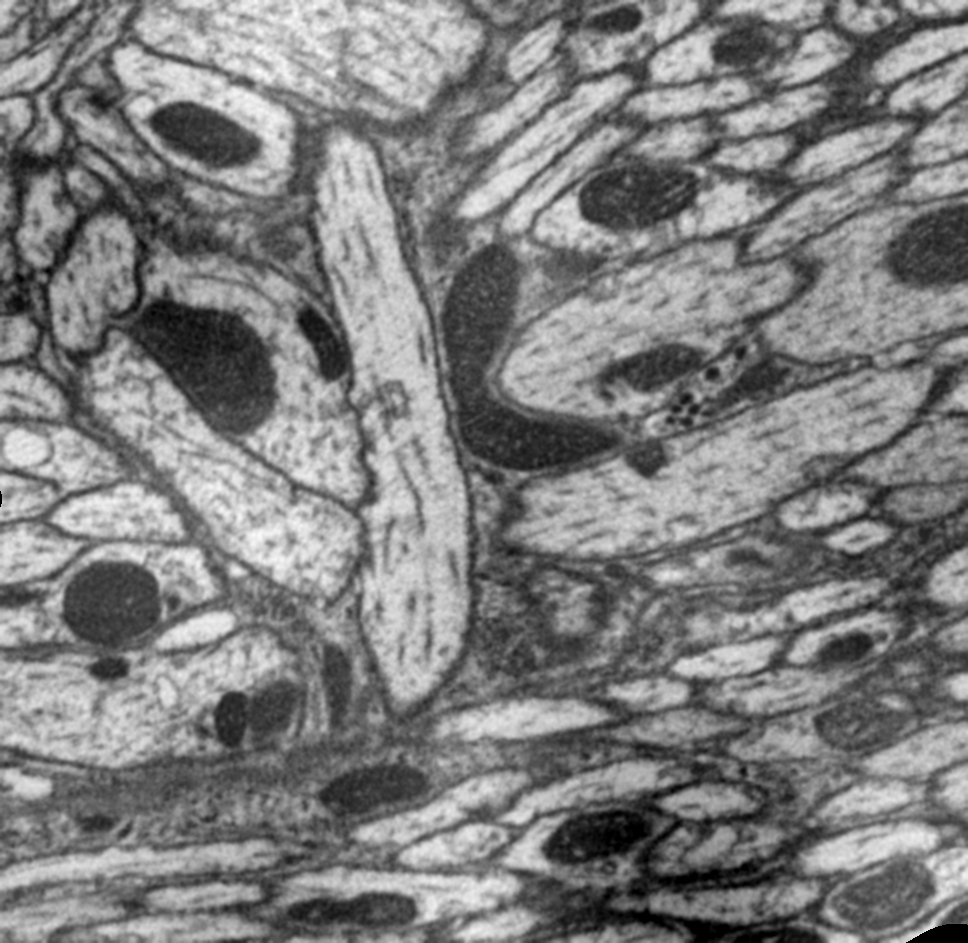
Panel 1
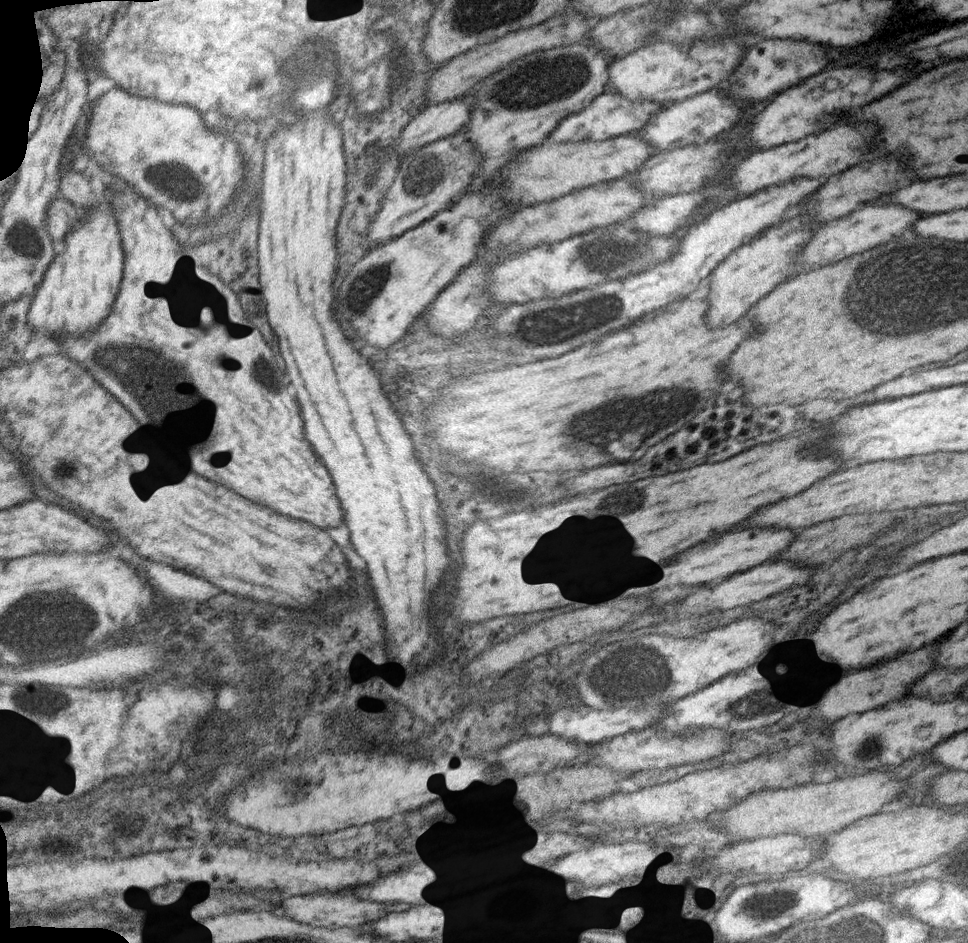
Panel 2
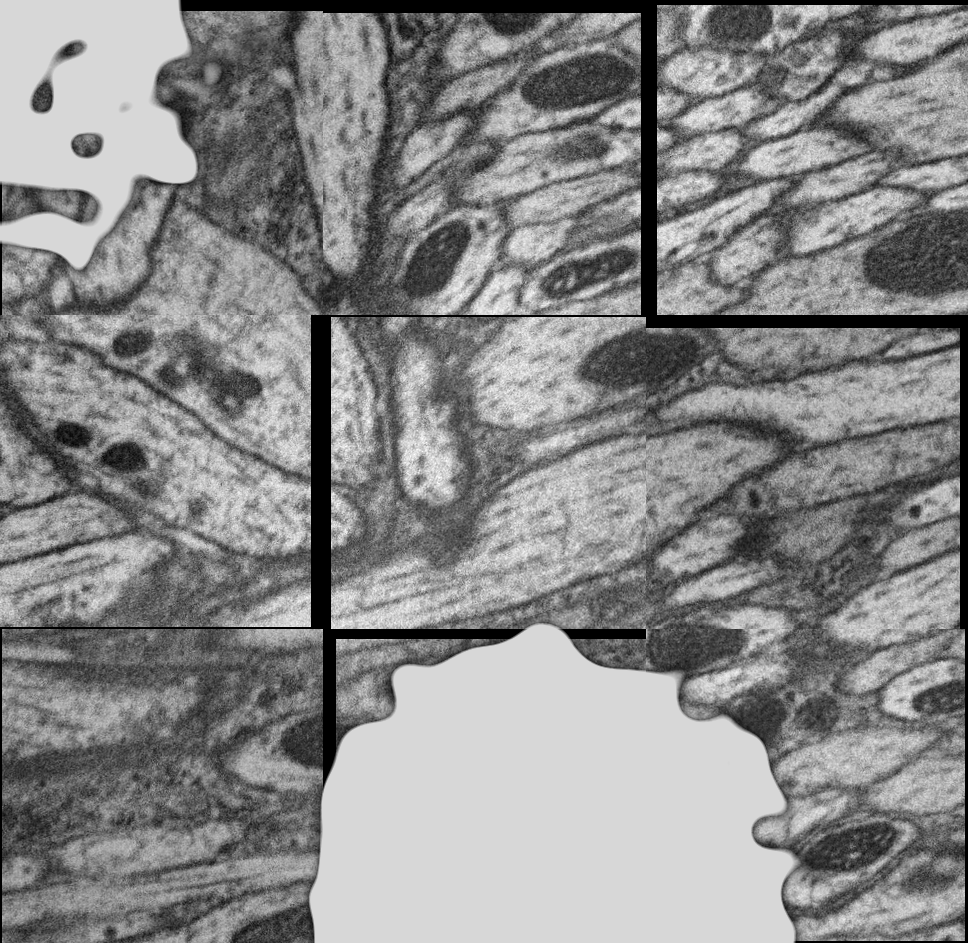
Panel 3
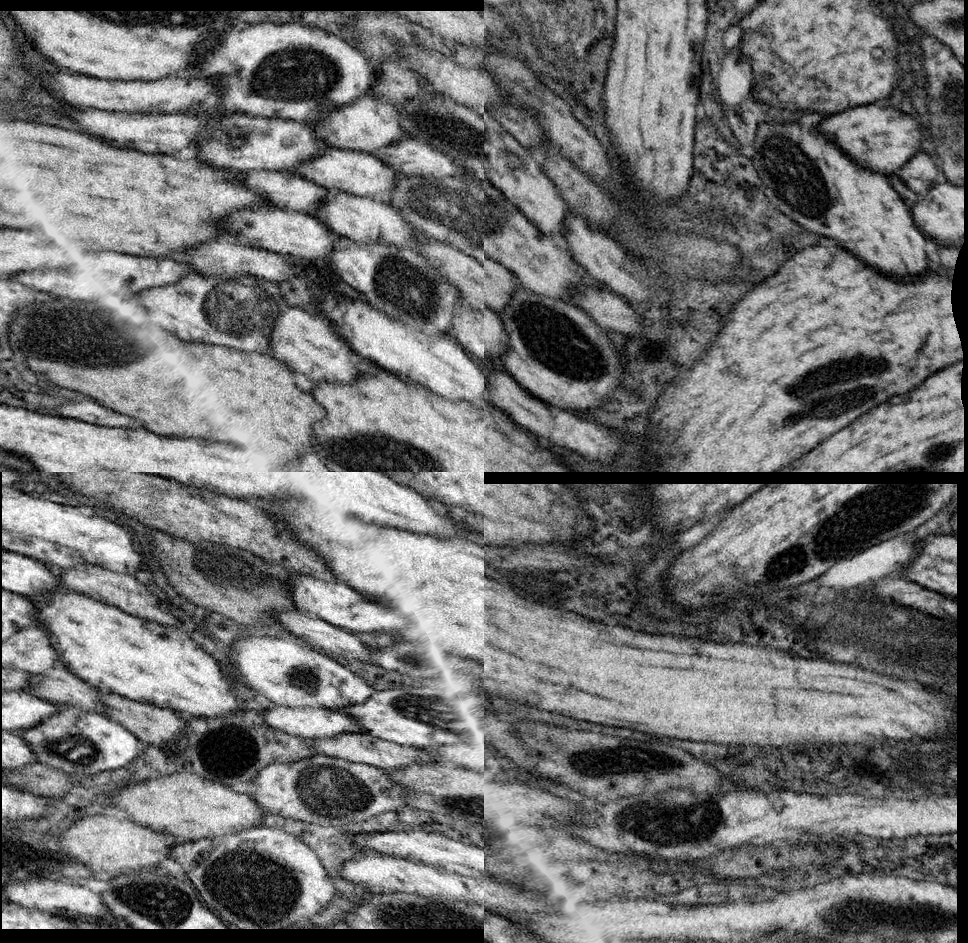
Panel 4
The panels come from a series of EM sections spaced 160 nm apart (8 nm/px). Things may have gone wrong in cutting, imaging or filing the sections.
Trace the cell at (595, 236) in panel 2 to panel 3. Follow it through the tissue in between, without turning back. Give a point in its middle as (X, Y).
(533, 244)

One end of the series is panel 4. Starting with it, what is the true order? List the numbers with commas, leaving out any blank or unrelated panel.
4, 3, 2, 1

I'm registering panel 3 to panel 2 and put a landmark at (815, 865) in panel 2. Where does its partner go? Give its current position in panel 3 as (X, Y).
(905, 800)

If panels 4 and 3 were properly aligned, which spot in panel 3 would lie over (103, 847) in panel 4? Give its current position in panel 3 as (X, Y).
(891, 796)

